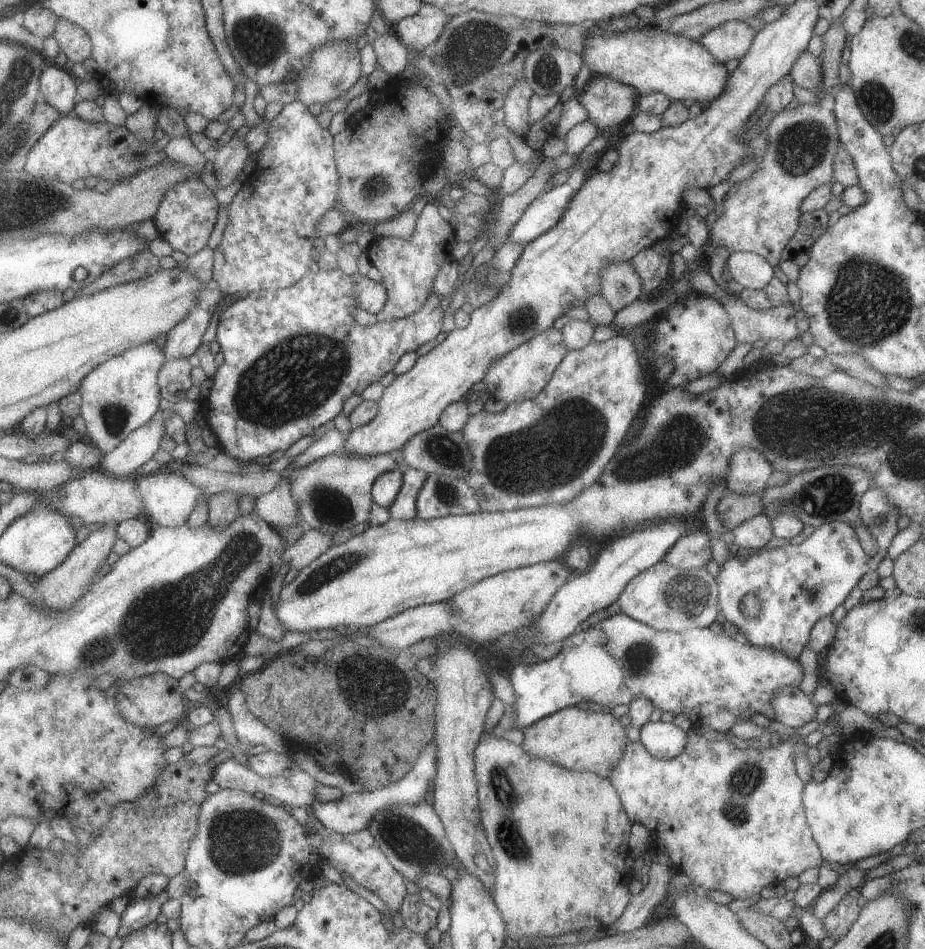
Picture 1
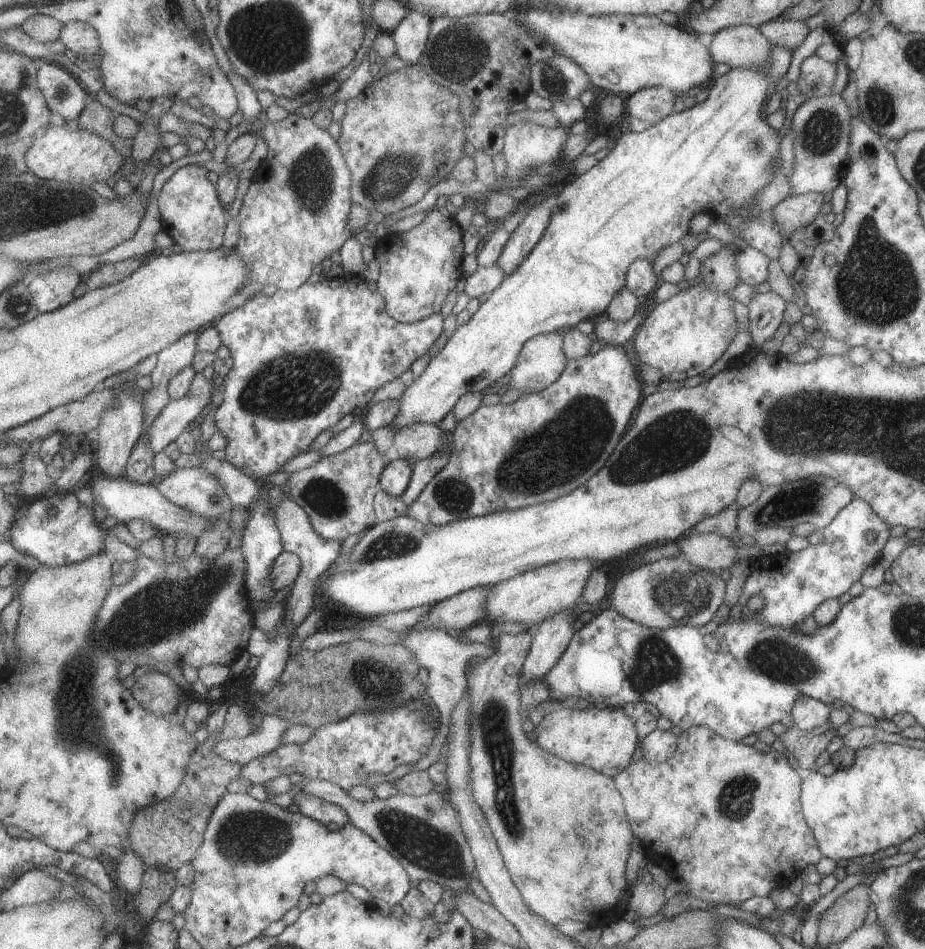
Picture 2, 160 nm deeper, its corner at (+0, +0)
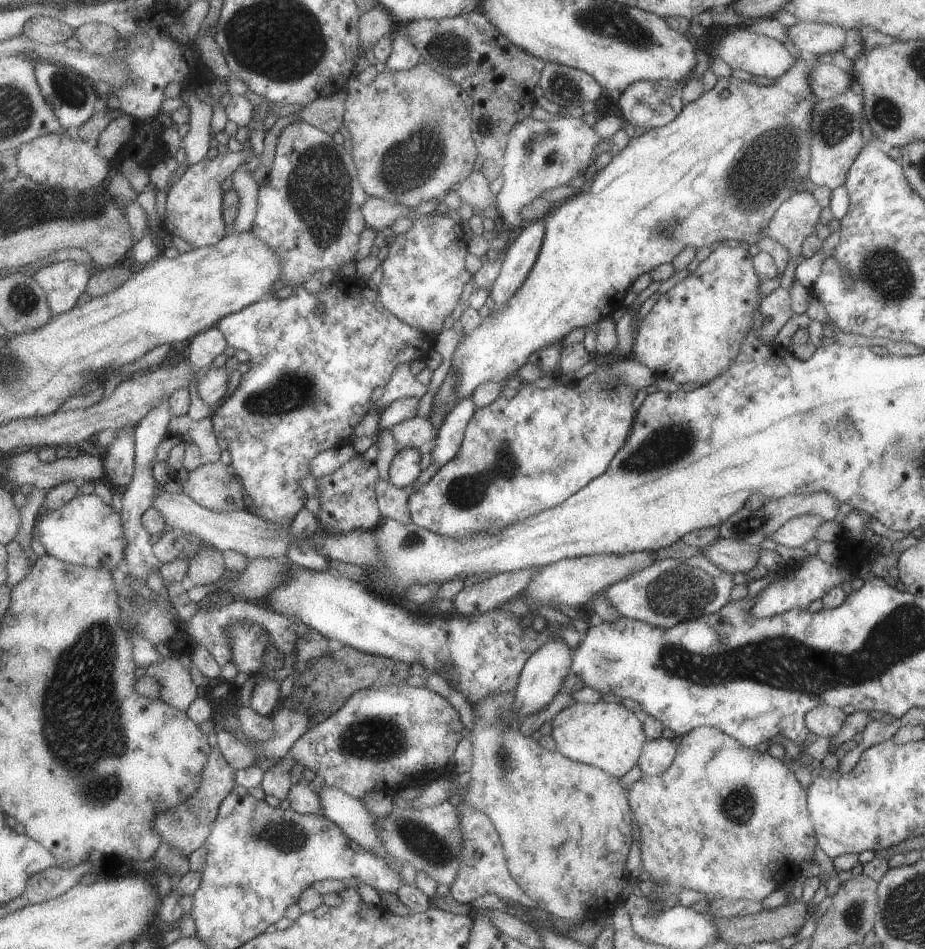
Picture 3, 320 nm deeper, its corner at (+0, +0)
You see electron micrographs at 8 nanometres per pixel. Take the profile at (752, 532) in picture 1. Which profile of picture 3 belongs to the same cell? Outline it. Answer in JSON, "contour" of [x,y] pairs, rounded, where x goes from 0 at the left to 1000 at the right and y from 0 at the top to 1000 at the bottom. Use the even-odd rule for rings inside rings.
{"contour":[[[870,541],[848,550],[831,568],[840,574],[850,576],[868,576],[884,561],[885,553],[891,548],[889,544]]]}

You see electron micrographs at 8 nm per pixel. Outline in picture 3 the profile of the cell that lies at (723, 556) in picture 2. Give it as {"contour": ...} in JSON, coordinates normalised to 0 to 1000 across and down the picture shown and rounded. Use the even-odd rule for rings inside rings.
{"contour":[[[775,567],[770,574],[760,579],[757,585],[787,604],[806,604],[818,594],[822,580],[819,573],[810,574],[795,568]]]}

